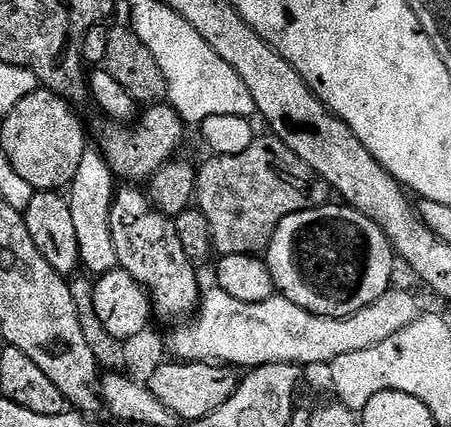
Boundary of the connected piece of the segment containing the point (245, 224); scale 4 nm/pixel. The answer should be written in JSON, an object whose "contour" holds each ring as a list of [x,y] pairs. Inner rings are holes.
{"contour":[[[271,133],[253,138],[250,149],[233,155],[212,155],[203,164],[199,164],[196,172],[195,206],[206,217],[212,234],[212,250],[217,256],[253,255],[267,252],[270,241],[278,229],[278,225],[286,217],[294,213],[309,211],[315,207],[325,206],[329,202],[330,188],[327,181],[298,153],[294,153]]]}

